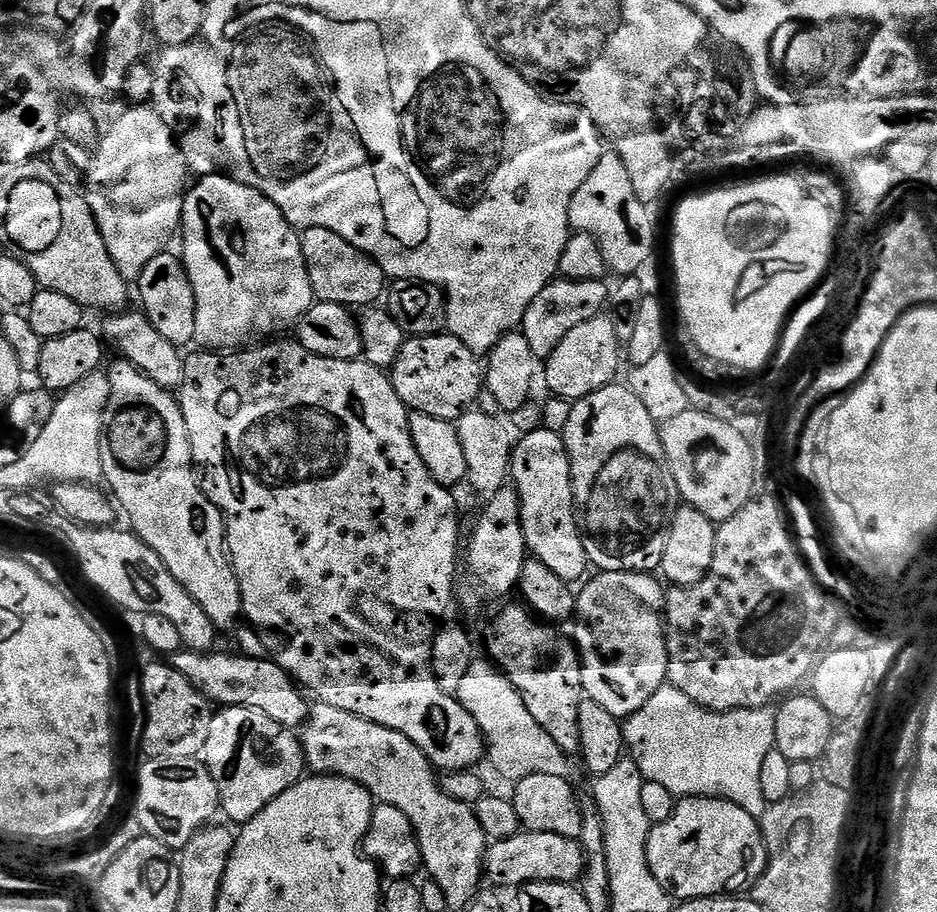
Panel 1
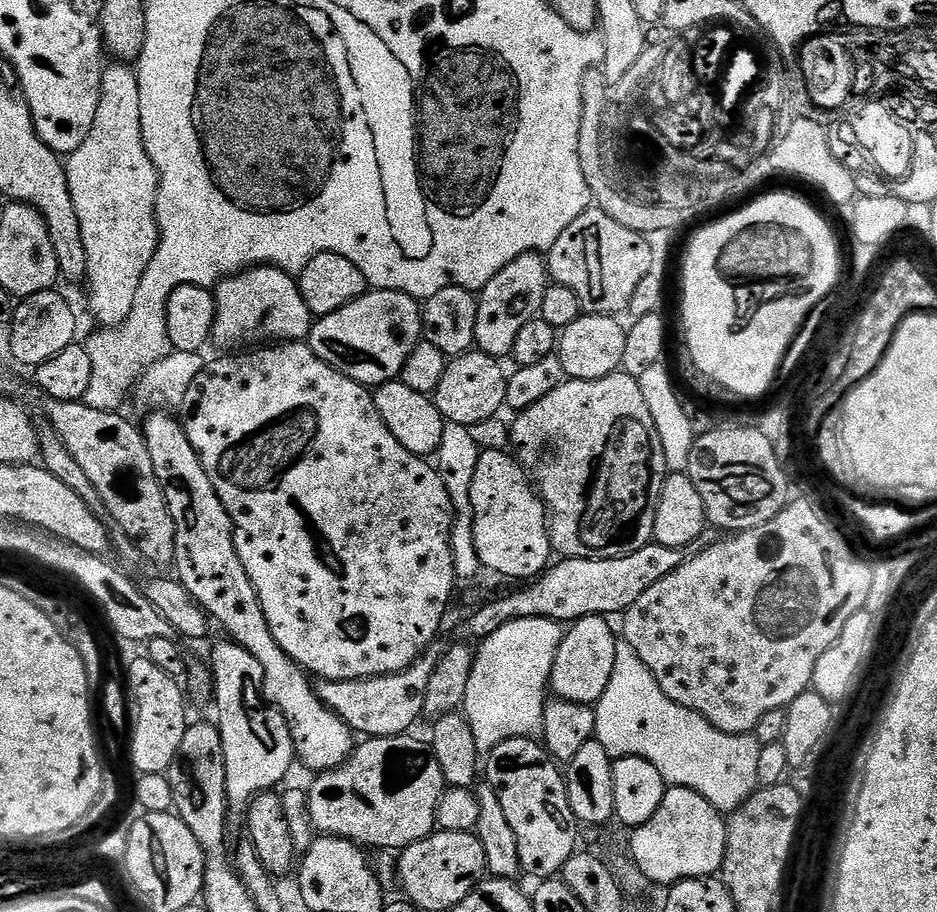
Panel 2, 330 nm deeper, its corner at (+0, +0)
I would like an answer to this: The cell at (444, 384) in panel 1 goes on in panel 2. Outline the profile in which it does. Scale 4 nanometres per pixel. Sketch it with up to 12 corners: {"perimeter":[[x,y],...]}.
{"perimeter":[[479,350],[449,359],[434,393],[447,423],[501,415],[509,373]]}

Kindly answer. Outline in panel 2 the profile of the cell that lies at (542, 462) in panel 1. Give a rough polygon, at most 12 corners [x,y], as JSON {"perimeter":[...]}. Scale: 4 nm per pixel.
{"perimeter":[[481,451],[470,486],[487,571],[528,582],[554,553],[515,455]]}

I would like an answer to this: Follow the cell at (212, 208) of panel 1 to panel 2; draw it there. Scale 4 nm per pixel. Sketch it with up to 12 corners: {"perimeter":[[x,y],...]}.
{"perimeter":[[261,266],[215,285],[220,350],[304,342],[299,283]]}

